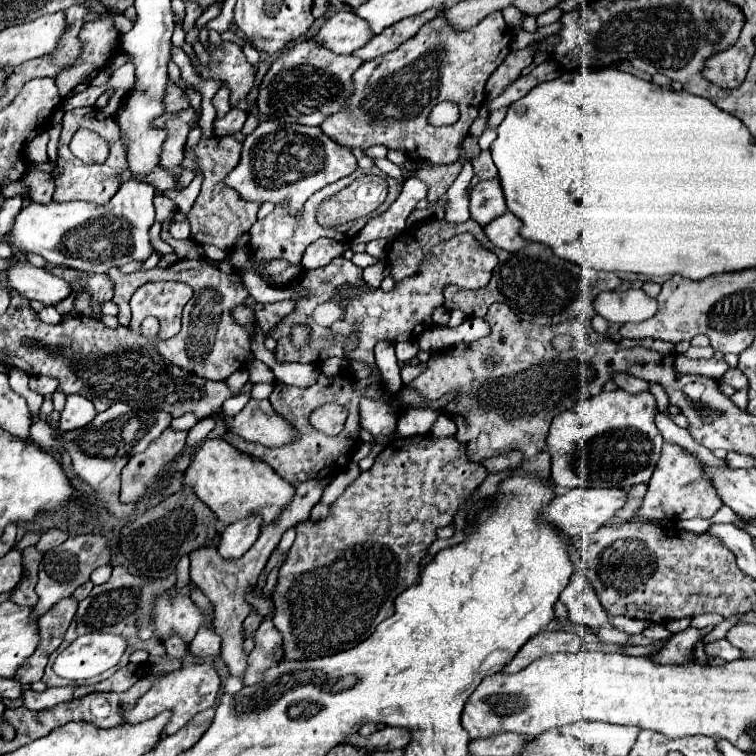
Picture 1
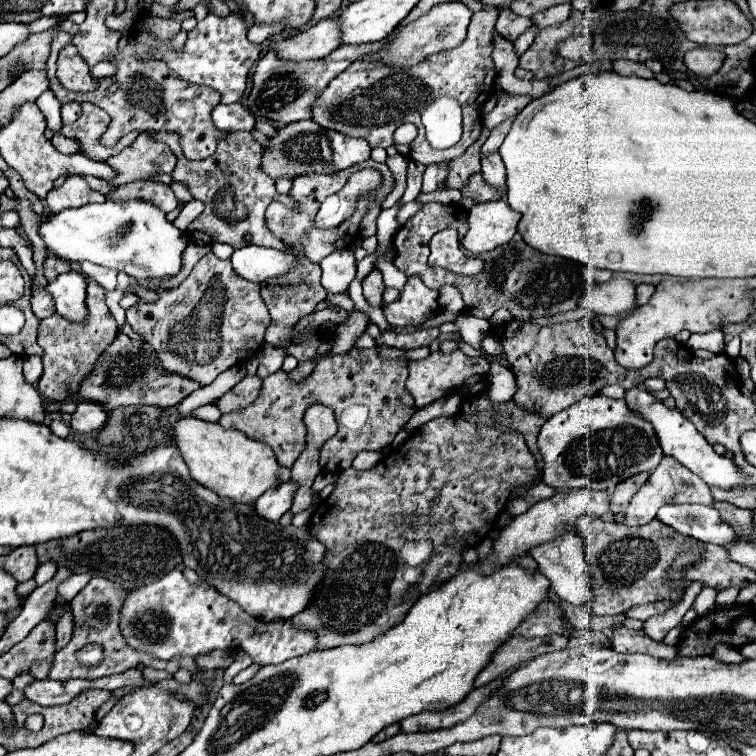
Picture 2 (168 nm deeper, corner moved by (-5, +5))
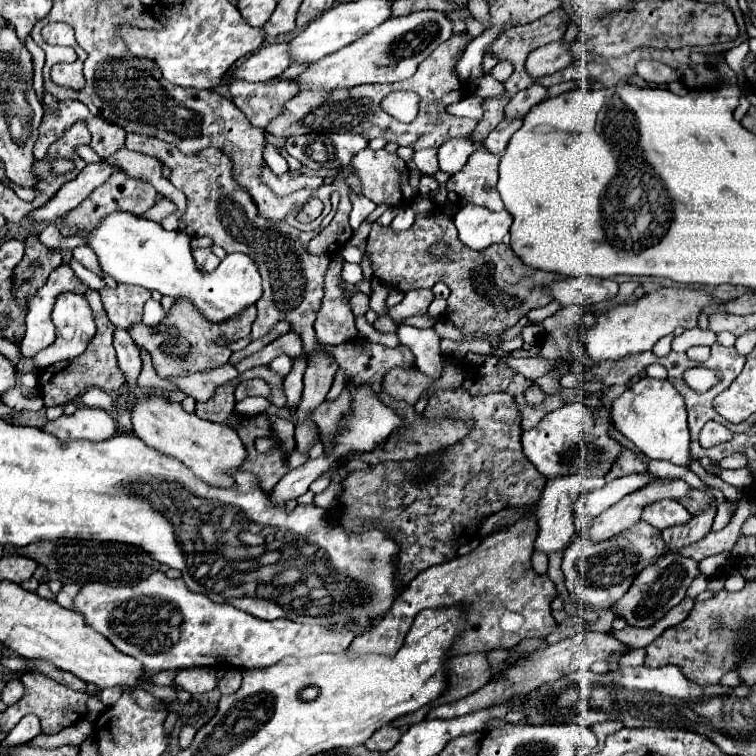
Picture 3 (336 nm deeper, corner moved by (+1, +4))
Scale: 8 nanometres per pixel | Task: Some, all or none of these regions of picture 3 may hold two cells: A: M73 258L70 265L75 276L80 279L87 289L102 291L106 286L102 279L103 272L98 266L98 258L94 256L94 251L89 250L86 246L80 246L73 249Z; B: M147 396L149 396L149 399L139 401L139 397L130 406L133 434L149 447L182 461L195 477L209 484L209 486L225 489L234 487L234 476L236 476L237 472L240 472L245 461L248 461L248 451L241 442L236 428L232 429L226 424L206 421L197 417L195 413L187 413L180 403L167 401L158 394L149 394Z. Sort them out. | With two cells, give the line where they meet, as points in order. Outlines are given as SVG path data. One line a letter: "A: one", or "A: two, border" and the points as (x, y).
A: two, border (73, 258), (87, 268), (101, 276)
B: one

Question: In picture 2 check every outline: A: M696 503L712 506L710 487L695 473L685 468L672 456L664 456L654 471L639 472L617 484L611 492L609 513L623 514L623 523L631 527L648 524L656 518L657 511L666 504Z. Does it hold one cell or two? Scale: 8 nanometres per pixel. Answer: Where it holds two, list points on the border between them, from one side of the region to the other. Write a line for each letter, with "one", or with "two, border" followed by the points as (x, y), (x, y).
A: two, border (650, 471), (648, 477), (630, 498), (622, 513)

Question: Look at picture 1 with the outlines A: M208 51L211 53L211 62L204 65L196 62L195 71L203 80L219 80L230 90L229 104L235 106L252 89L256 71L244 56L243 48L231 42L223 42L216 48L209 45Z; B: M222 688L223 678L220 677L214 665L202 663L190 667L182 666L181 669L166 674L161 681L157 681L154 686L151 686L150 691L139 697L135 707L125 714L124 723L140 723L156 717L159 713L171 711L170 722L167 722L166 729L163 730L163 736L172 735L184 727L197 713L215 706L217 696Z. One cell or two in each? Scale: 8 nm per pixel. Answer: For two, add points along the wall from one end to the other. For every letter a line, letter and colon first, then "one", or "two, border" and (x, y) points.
A: one
B: one

